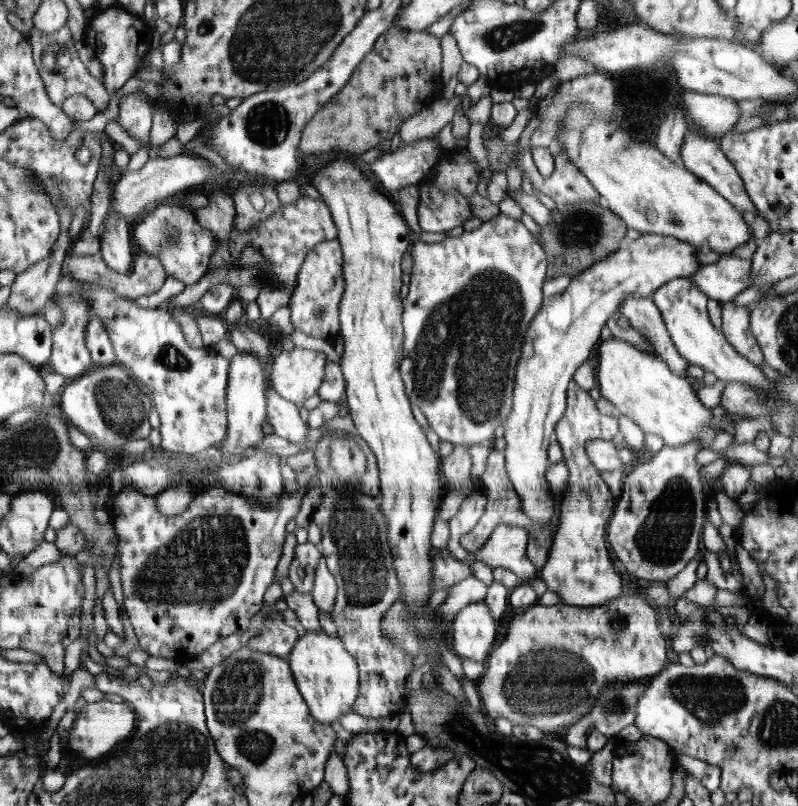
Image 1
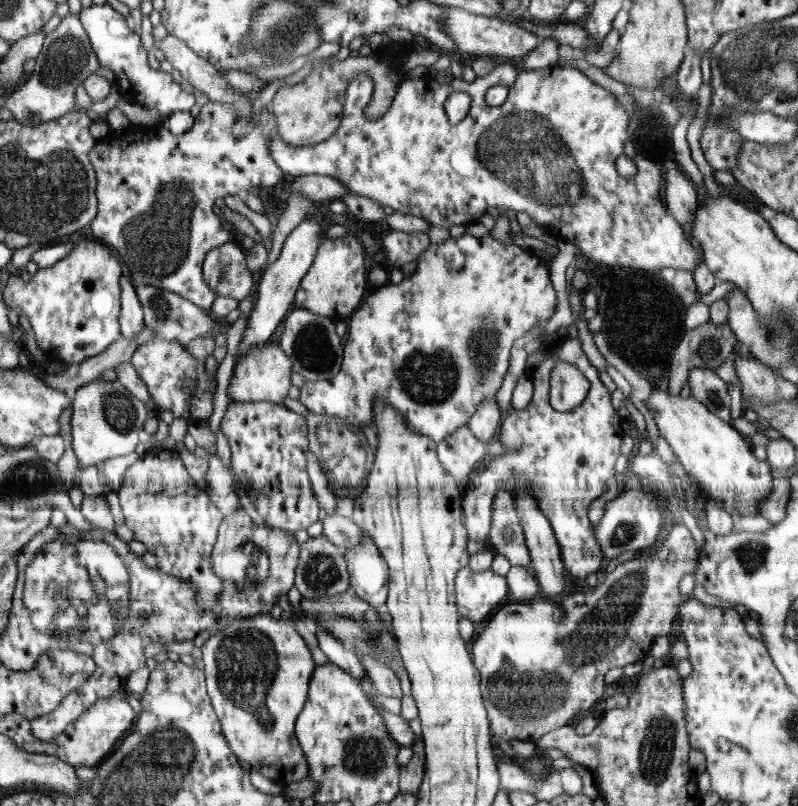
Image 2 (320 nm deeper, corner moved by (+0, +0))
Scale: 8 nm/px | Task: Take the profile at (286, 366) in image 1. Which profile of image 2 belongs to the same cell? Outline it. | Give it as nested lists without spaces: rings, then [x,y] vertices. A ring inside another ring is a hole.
[[[268,343],[246,351],[233,366],[233,373],[227,388],[227,396],[232,401],[282,403],[290,388],[291,359],[278,346]]]

